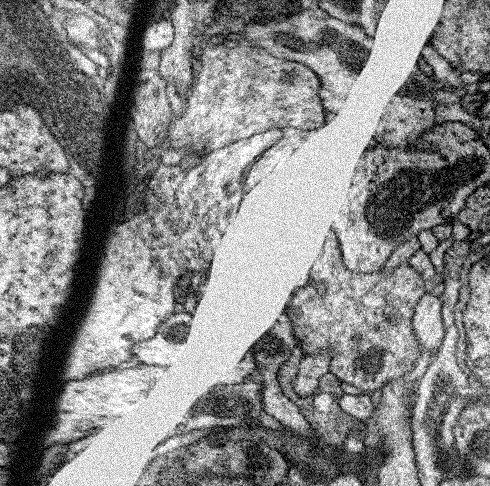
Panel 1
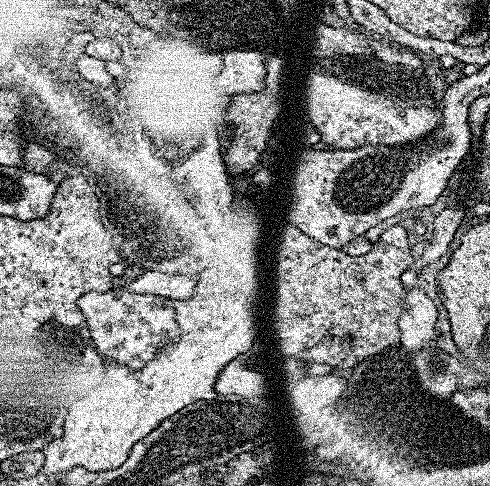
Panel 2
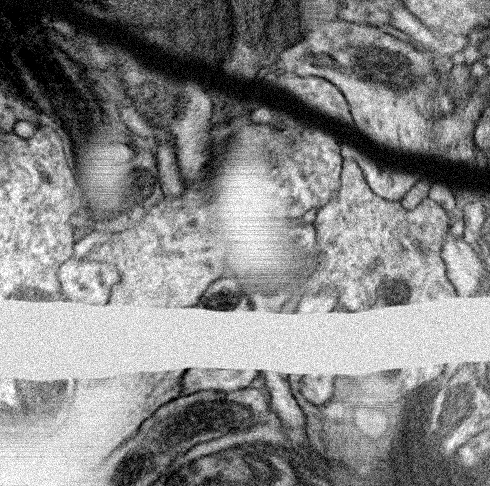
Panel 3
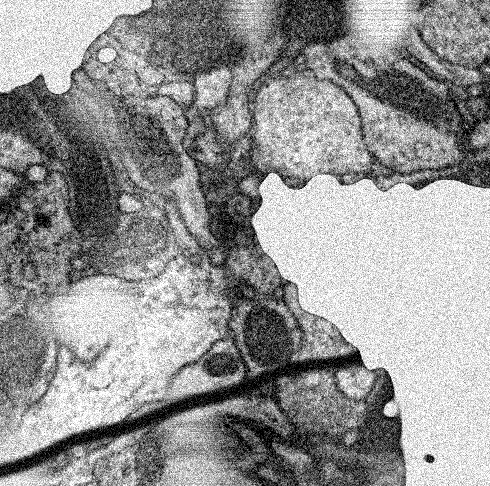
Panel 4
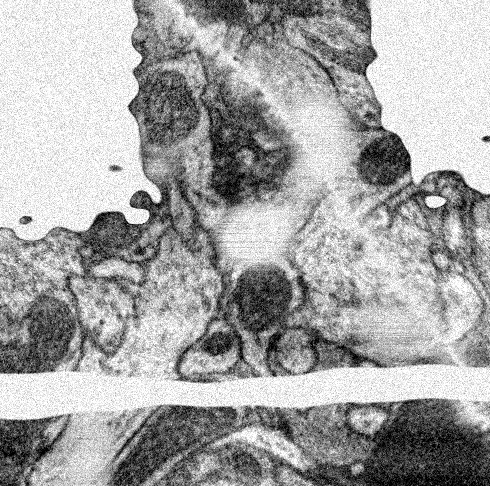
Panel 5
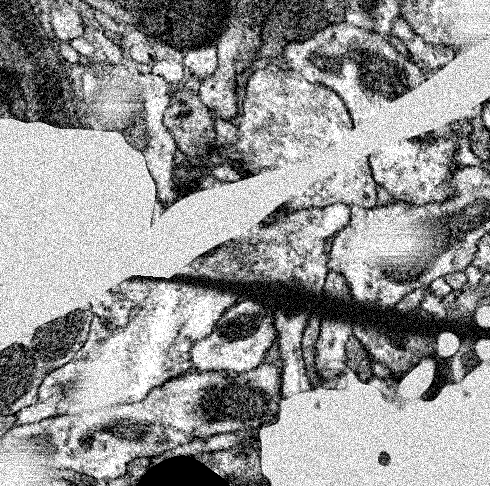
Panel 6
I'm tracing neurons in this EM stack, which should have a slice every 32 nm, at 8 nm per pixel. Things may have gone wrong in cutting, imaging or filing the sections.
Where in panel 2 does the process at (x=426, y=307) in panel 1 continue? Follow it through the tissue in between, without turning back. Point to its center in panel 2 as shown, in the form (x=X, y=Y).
(x=418, y=322)

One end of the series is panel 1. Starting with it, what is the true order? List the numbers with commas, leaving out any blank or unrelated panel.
1, 6, 3, 4, 5, 2

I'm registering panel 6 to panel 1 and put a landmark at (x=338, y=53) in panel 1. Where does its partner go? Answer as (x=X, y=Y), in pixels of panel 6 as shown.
(x=358, y=68)

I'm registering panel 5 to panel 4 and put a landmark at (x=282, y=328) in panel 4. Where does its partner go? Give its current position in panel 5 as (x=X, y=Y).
(x=278, y=286)

